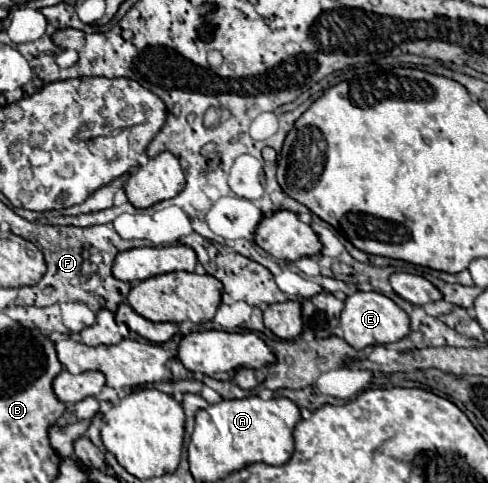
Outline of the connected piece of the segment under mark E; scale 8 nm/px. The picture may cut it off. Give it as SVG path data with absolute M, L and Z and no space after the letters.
M357 291L345 299L345 309L341 313L341 331L343 339L355 347L363 349L367 345L385 345L385 343L395 343L403 337L409 335L409 317L407 313L397 307L389 297L375 293L375 291Z

